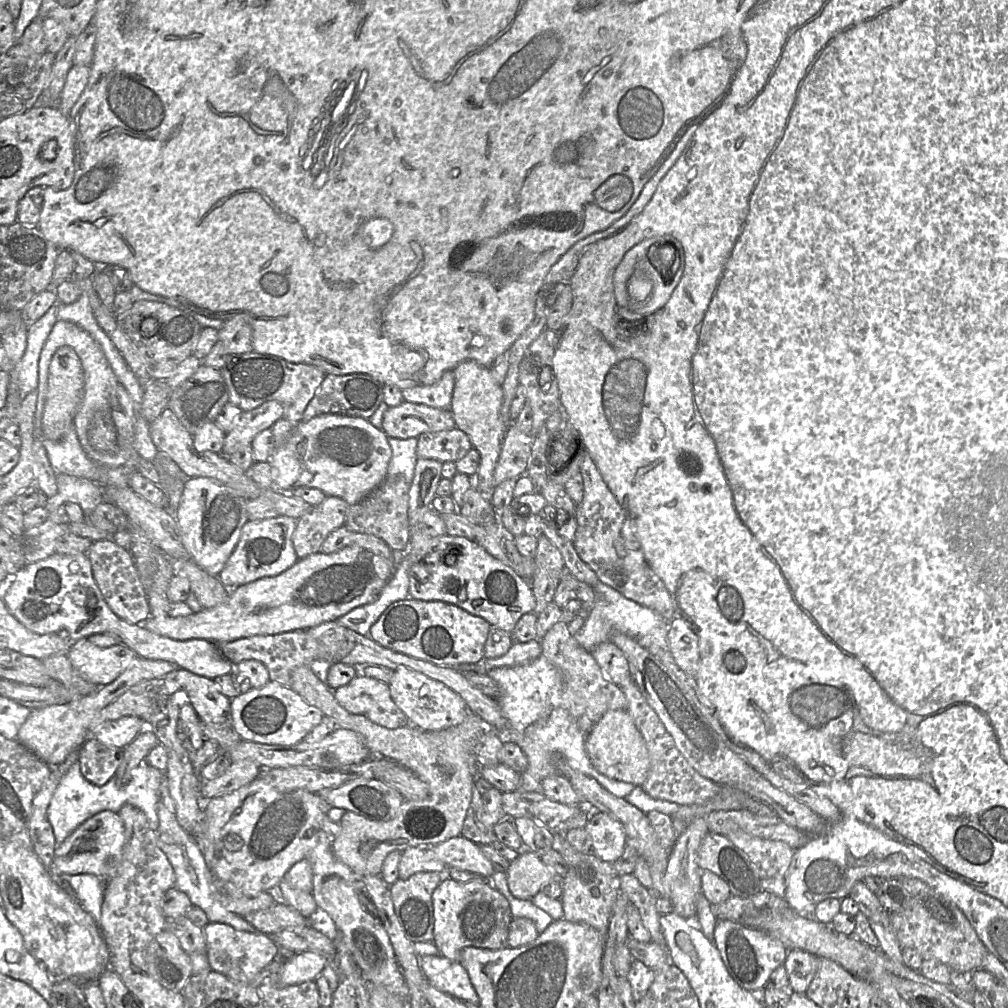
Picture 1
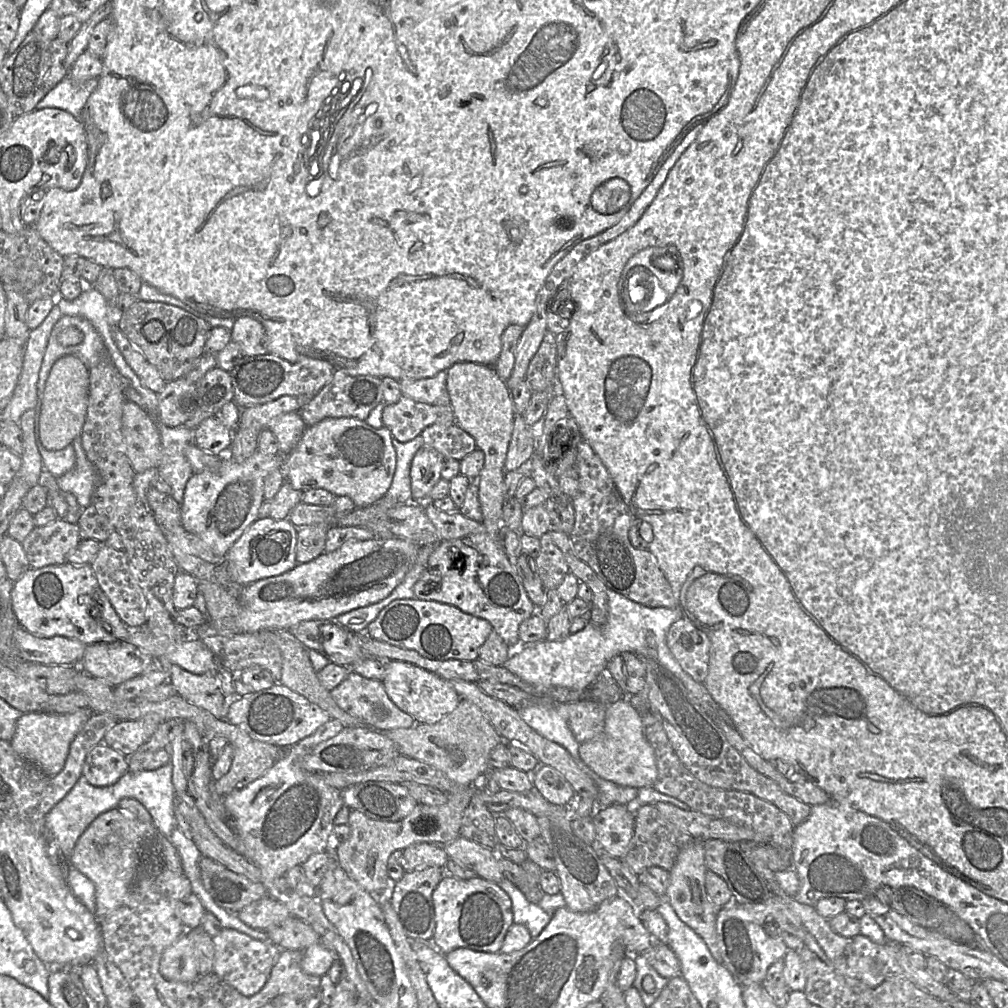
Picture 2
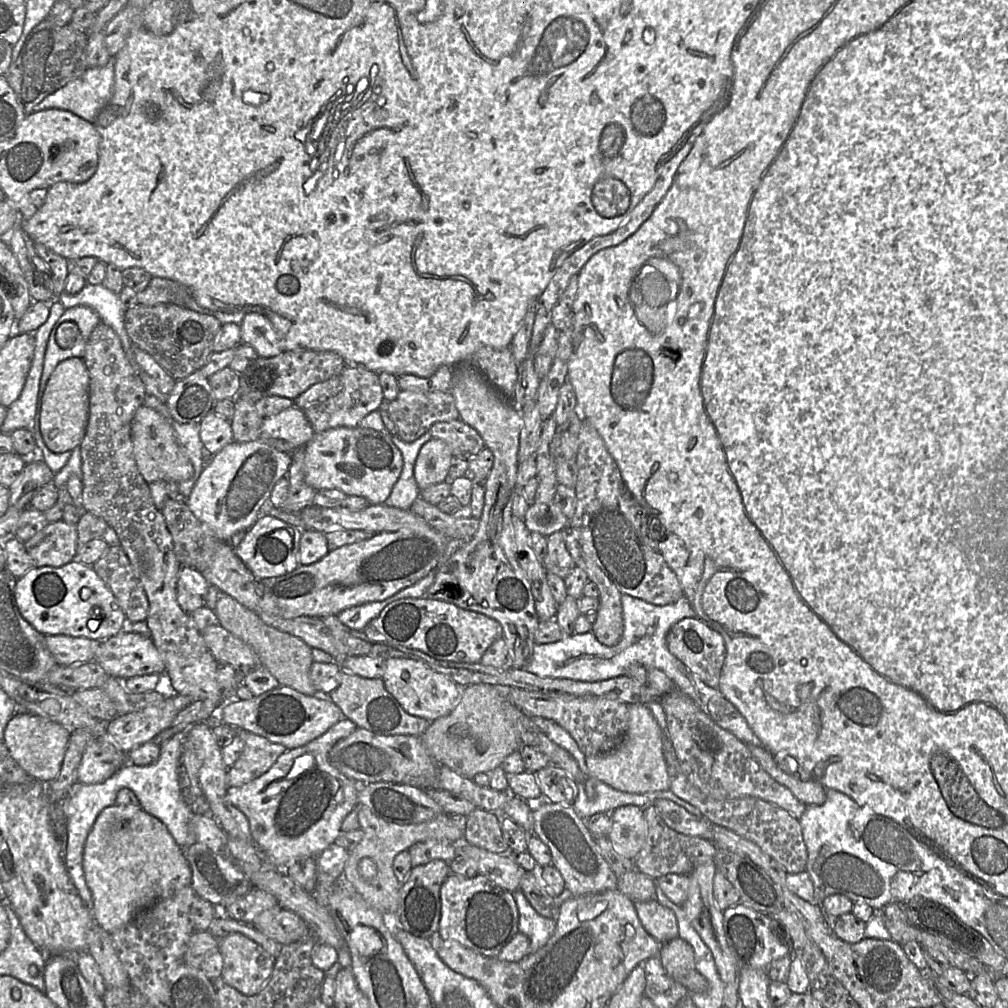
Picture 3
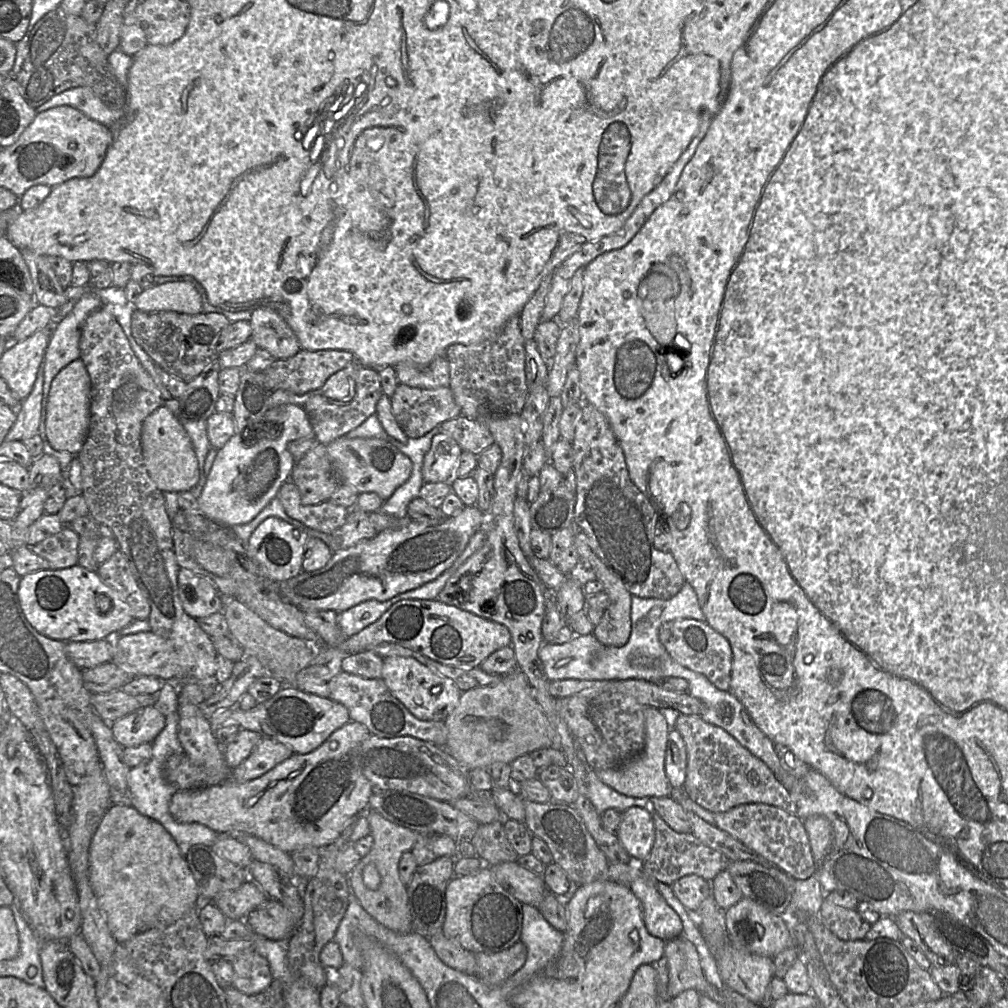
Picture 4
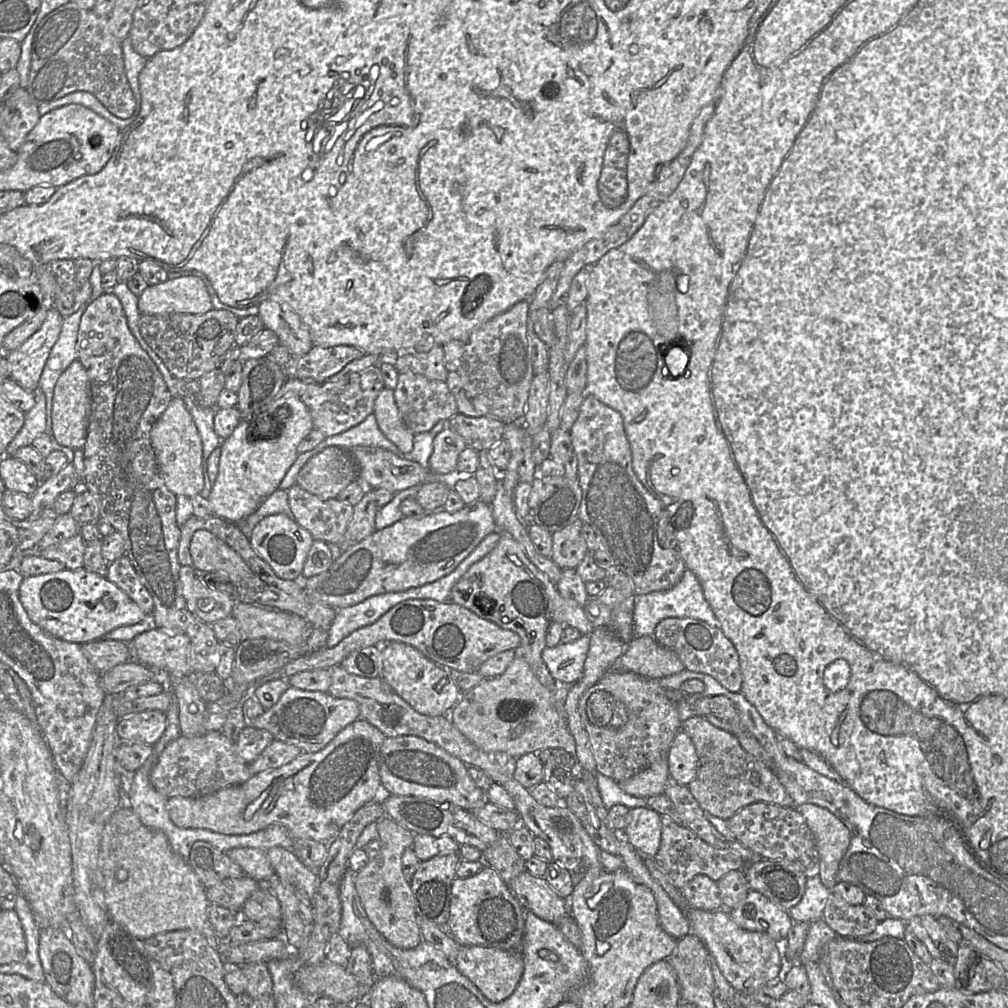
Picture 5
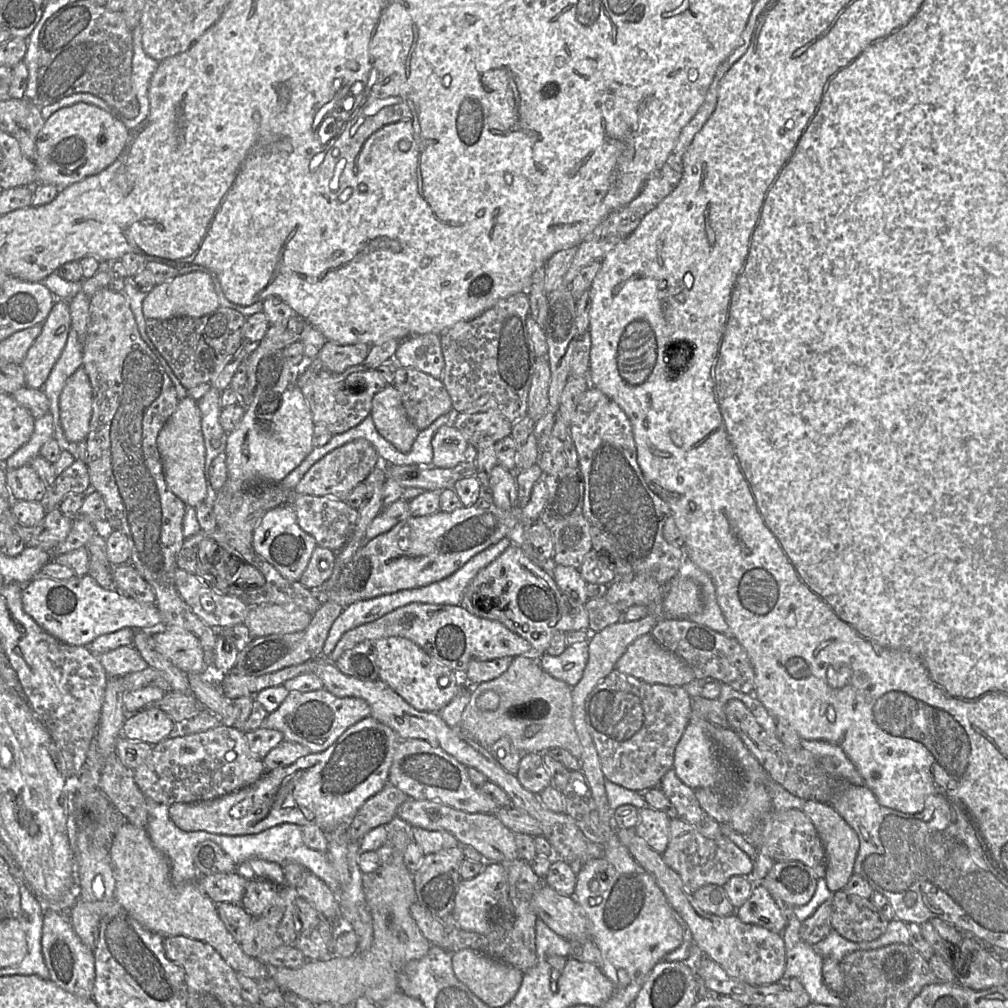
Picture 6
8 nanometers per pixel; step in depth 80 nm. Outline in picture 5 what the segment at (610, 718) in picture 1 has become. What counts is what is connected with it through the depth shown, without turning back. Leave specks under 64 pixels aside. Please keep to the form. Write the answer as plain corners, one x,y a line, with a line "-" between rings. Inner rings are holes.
665,755
646,770
617,784
627,794
647,799
654,795
664,794
669,777
668,756

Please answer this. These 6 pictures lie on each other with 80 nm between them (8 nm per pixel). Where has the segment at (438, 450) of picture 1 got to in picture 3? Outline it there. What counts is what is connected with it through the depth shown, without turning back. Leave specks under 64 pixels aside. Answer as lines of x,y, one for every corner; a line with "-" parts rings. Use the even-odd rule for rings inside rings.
459,418
437,422
430,427
429,432
432,438
444,441
455,458
469,459
485,447
480,434

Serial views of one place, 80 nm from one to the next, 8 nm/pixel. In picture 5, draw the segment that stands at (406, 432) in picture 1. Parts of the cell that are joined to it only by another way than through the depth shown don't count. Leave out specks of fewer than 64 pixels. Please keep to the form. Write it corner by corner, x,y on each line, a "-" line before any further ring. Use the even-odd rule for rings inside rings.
412,371
399,372
394,397
405,425
414,434
428,432
439,421
449,421
458,414
455,397
445,382
431,380

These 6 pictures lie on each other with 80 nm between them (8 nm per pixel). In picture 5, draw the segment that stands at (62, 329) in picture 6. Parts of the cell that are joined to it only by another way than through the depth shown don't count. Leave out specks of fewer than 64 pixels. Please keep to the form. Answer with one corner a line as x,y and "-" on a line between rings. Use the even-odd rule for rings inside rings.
48,306
40,329
17,349
5,353
10,379
27,391
39,386
39,379
49,353
57,341
64,317
58,309

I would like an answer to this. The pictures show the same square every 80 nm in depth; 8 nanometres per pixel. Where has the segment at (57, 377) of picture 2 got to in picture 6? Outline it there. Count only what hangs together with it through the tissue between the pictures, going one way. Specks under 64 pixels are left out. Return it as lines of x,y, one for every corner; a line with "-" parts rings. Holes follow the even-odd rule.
79,367
65,382
59,397
62,429
69,442
86,439
92,416
92,387
83,367

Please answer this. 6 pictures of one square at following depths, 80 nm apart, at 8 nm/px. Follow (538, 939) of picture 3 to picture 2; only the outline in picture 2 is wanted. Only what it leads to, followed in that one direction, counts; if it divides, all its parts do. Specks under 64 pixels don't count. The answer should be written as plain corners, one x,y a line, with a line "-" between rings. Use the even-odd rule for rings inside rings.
506,877
498,882
498,886
511,899
514,923
526,926
532,940
536,939
550,923
553,914
547,913
537,904
529,902
525,895

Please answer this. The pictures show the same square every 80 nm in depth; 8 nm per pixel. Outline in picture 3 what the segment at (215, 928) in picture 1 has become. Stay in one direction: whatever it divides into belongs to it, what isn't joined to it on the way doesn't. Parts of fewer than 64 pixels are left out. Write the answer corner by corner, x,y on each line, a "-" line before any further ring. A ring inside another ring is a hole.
242,934
220,938
219,952
223,958
221,978
243,995
259,993
272,974
275,958

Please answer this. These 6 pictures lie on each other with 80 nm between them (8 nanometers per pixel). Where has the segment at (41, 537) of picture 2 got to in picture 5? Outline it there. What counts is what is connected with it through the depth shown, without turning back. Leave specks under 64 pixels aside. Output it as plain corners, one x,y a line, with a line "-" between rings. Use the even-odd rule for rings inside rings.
77,534
61,543
40,549
39,556
44,559
58,561
68,570
83,568
85,541

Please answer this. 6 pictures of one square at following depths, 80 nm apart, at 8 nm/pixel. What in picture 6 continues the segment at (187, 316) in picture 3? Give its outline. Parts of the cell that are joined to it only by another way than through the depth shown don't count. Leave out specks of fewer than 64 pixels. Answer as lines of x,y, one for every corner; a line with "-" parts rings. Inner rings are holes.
219,307
203,317
146,319
146,333
182,383
189,389
214,380
244,344
243,328
248,317
235,309

